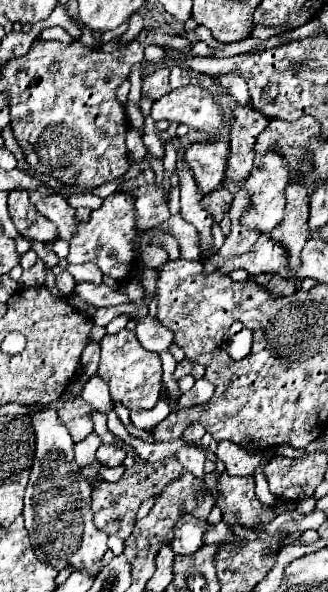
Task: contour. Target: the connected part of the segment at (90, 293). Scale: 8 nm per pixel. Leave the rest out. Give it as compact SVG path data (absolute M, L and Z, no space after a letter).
M76 281L72 295L80 297L84 303L88 303L92 307L110 307L110 305L120 305L120 303L130 301L126 295L122 295L116 289L110 289L104 283L94 285L94 283L86 283L86 281Z

